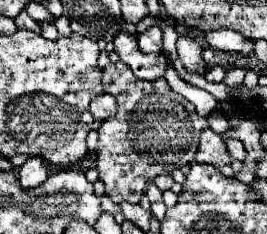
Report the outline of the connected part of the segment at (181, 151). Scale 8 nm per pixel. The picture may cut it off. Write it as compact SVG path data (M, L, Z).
M157 78L153 82L147 82L147 96L139 100L139 104L131 104L131 108L117 108L117 114L101 124L99 132L99 144L97 144L97 172L99 180L105 184L105 192L115 204L131 202L137 204L147 190L147 184L153 182L157 174L171 174L177 168L189 164L197 152L199 134L201 130L209 128L207 118L197 116L191 102L187 102L183 96L175 94L165 78Z

